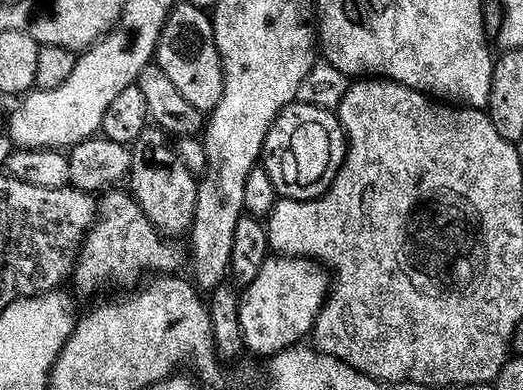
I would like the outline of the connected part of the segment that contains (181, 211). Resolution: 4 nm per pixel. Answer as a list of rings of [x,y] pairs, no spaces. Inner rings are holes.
[[[151,127],[142,132],[140,139],[134,142],[132,146],[134,162],[130,168],[128,189],[134,200],[137,201],[138,206],[159,229],[170,235],[178,235],[174,233],[186,235],[189,234],[190,228],[194,225],[199,178],[188,171],[188,167],[178,157],[177,148],[172,144],[172,141],[170,145],[169,140],[171,141],[171,138],[158,127]]]

